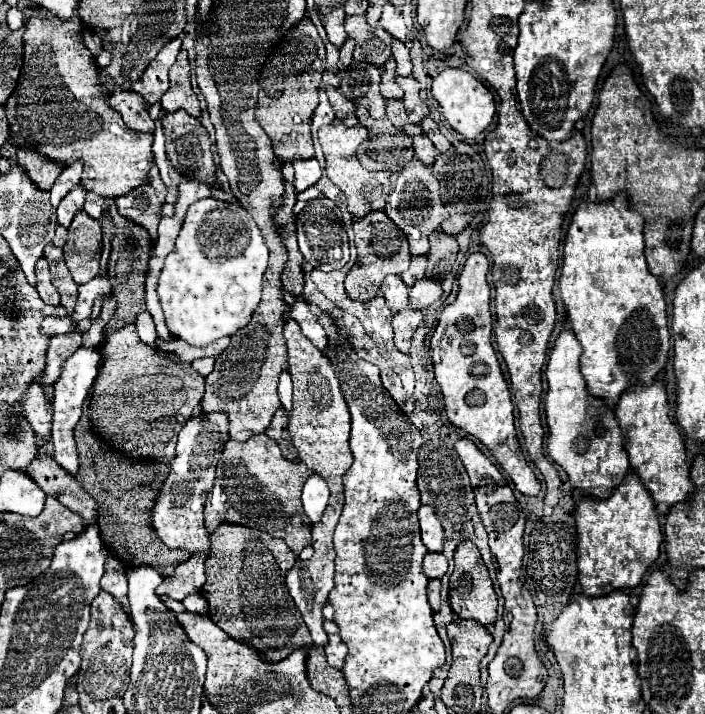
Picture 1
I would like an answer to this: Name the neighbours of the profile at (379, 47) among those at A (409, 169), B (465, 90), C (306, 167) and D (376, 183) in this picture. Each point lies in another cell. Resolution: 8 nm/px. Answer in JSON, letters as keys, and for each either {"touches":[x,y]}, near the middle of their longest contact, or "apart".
{"A":"apart","B":"apart","C":"apart","D":"apart"}

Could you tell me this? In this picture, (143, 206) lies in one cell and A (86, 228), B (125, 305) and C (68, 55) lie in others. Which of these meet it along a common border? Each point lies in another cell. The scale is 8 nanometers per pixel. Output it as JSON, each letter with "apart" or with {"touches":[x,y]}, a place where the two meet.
{"A":"apart","B":{"touches":[135,223]},"C":{"touches":[140,186]}}

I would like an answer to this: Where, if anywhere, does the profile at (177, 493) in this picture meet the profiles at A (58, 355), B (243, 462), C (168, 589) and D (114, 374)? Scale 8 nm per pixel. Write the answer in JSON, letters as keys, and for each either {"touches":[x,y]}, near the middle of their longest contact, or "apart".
{"A":"apart","B":{"touches":[211,487]},"C":{"touches":[200,552]},"D":{"touches":[180,430]}}

